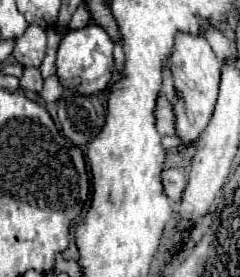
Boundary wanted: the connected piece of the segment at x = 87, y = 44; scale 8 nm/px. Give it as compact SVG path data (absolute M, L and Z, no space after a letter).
M91 23L77 31L67 31L57 51L57 75L63 87L77 89L83 95L95 95L105 91L113 81L113 39L97 23Z

